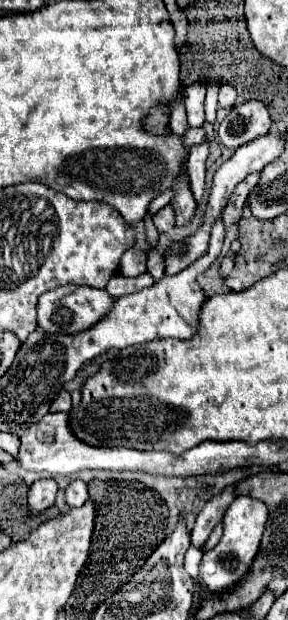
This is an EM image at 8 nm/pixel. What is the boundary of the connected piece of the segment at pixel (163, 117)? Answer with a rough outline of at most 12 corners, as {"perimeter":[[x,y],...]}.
{"perimeter":[[154,105],[144,119],[152,135],[168,135],[170,107]]}

